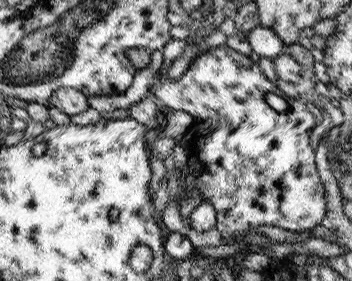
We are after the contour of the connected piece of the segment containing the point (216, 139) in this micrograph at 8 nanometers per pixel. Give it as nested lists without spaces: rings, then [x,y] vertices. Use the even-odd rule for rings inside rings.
[[[228,45],[212,47],[199,53],[179,80],[172,80],[157,71],[151,90],[165,106],[176,111],[184,110],[194,118],[186,136],[194,136],[196,140],[180,142],[181,137],[178,137],[172,150],[175,167],[181,171],[178,181],[182,185],[183,180],[185,188],[184,195],[179,193],[178,203],[181,204],[183,198],[187,202],[189,192],[198,189],[202,194],[202,202],[208,201],[215,208],[215,225],[227,240],[236,241],[236,233],[253,238],[254,227],[261,224],[271,223],[272,226],[297,233],[310,232],[314,226],[322,224],[323,218],[327,216],[327,189],[314,160],[314,149],[310,145],[315,117],[302,100],[287,96],[276,88],[274,82],[266,80],[250,56],[244,56]],[[268,92],[282,96],[289,109],[284,112],[272,109],[266,102]]]

